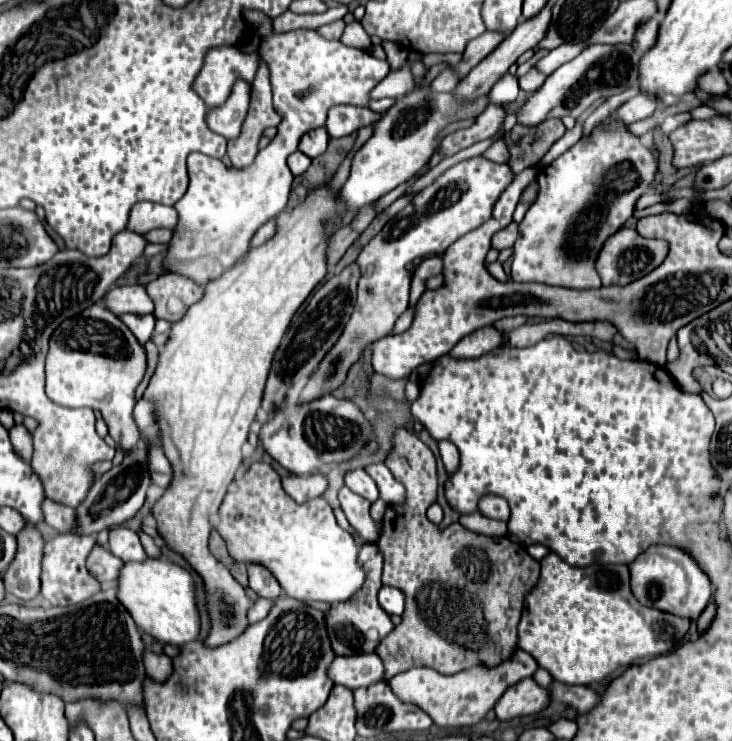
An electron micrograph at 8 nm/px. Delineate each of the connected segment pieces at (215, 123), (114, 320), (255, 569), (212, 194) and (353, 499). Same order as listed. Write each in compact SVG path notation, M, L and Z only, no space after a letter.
M236 83L236 87L228 97L228 103L208 113L208 127L226 139L236 139L248 113L248 101L250 101L250 85Z
M96 303L80 315L66 319L50 339L46 357L46 395L64 407L90 407L102 411L114 441L130 451L140 439L140 429L132 417L136 387L146 373L146 349L132 331L106 305Z
M248 563L248 581L250 589L260 597L276 597L282 593L282 587L276 577L258 563Z
M248 11L248 21L264 37L260 55L264 55L270 69L274 107L280 111L282 123L270 145L260 149L252 167L228 169L220 159L202 153L188 155L190 187L174 205L180 219L170 239L164 267L172 273L188 275L200 285L218 279L232 267L234 261L248 251L248 241L256 233L256 227L286 207L294 179L286 159L298 149L302 135L324 127L326 113L332 105L368 105L368 93L390 71L388 61L380 61L364 49L328 41L316 29L272 33L270 19L256 11Z
M348 487L340 489L338 499L340 499L342 511L348 517L350 525L358 529L362 539L368 543L376 543L378 531L376 531L376 521L372 521L370 517L370 503L364 497L352 493Z

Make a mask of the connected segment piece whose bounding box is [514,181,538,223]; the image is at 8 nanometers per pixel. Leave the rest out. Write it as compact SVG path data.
M532 181L532 183L524 189L524 193L522 193L520 201L518 201L518 207L516 207L516 211L514 211L514 221L516 221L516 223L520 223L520 221L522 221L522 217L524 217L526 209L534 203L536 195L538 195L538 187L536 187L536 181Z

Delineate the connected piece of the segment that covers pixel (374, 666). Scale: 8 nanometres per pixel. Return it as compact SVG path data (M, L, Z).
M360 653L354 657L336 657L330 669L332 681L350 689L368 687L384 679L384 663L376 653Z

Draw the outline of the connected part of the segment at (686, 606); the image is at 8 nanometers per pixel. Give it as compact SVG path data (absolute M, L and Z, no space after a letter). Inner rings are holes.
M652 545L642 555L630 563L632 571L632 593L640 603L656 607L660 611L684 615L696 619L712 599L712 581L704 573L704 569L696 563L696 559L676 545Z

